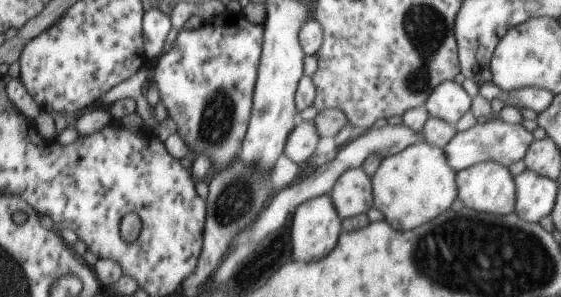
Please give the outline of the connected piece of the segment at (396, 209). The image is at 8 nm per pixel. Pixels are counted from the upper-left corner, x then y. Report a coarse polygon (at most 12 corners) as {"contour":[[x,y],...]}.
{"contour":[[422,140],[383,157],[372,208],[412,230],[456,200],[445,151]]}

